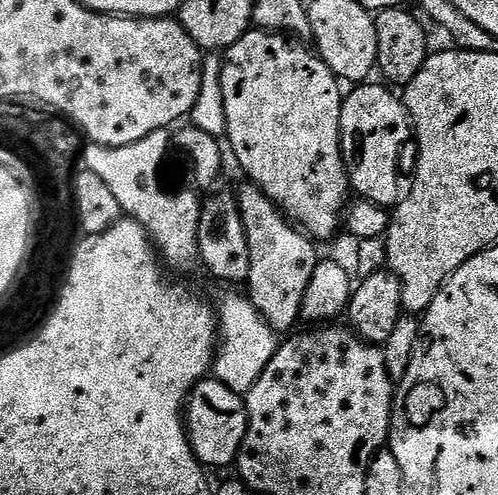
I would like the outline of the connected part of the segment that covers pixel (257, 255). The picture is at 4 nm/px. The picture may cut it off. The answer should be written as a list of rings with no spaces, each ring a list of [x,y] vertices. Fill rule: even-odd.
[[[244,185],[235,190],[235,197],[241,209],[243,228],[247,232],[250,260],[247,297],[274,332],[292,331],[292,326],[301,316],[301,302],[308,281],[319,261],[317,250],[313,247],[316,245],[314,239],[290,222],[260,188]]]

